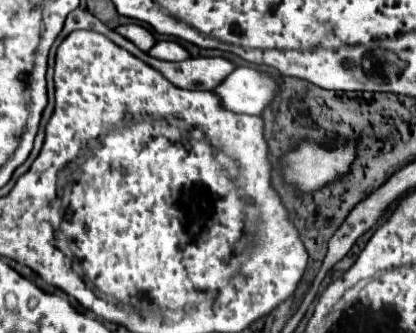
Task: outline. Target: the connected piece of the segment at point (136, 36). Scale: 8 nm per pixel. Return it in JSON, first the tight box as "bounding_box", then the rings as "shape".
{"bounding_box":[116,24,156,52],"shape":[[[124,24],[124,26],[118,26],[116,32],[120,32],[124,38],[128,38],[132,44],[136,44],[140,50],[148,52],[152,48],[152,44],[156,42],[152,32],[146,30],[144,26],[138,26],[138,24]]]}

